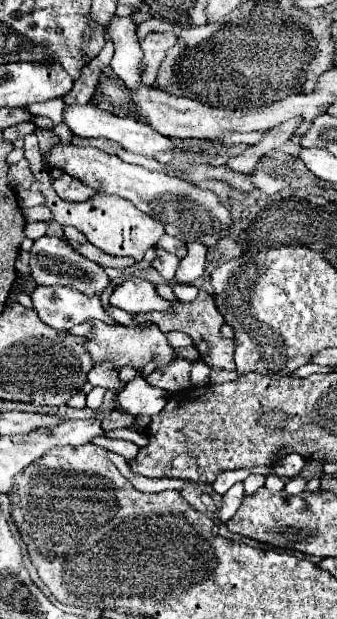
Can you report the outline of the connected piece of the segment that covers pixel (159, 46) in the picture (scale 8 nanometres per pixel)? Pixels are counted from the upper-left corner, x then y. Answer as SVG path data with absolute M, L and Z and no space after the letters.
M149 32L145 40L141 40L141 48L145 52L145 84L151 84L157 78L157 70L169 48L177 44L177 36L173 32Z

